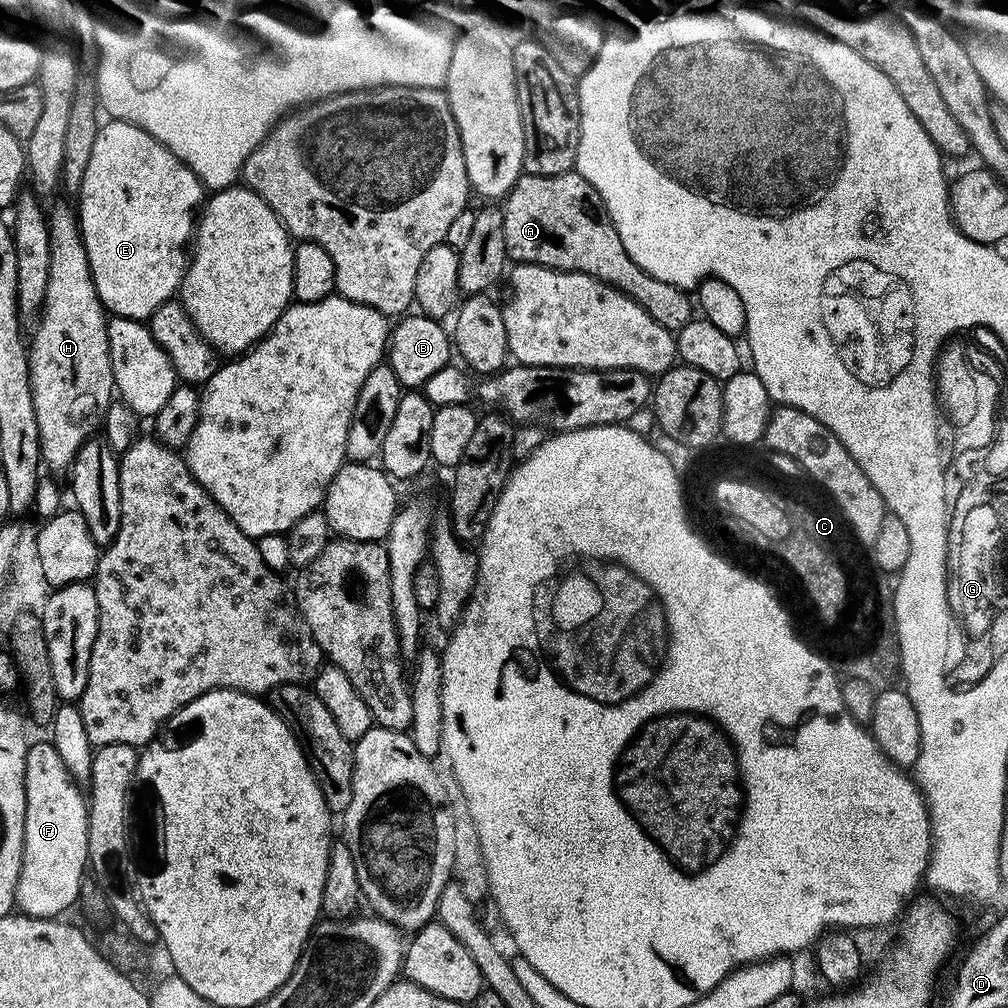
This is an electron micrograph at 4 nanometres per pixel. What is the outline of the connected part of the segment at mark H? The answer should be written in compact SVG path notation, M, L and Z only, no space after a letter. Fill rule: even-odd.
M56 204L47 213L50 234L50 280L46 282L44 312L40 323L31 333L32 342L27 345L28 377L34 398L34 418L38 418L40 458L52 468L71 469L80 448L101 427L104 415L114 402L112 363L108 349L108 325L106 309L101 304L92 281L90 262L84 239L80 233L77 213L68 204Z

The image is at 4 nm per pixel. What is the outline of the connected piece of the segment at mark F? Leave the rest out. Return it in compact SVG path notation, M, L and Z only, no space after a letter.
M50 742L44 744L33 743L29 747L26 758L26 770L24 771L24 789L26 790L26 814L24 815L24 849L22 850L22 866L18 874L18 886L16 887L16 902L15 907L19 909L25 916L37 916L43 920L51 920L53 918L63 917L64 911L67 910L71 904L75 905L80 899L80 882L85 879L86 872L84 867L89 867L90 861L88 859L88 809L90 807L89 801L80 793L81 785L73 780L71 774L66 768L66 764L62 762L59 757L58 750Z

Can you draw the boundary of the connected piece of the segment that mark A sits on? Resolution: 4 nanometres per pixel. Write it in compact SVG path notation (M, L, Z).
M573 170L566 174L554 174L553 176L529 176L521 174L518 182L509 190L502 201L504 209L504 237L506 238L506 250L509 261L516 264L537 264L546 268L553 268L559 272L581 272L590 274L594 278L604 280L619 292L625 292L630 298L634 298L658 322L670 333L677 333L686 326L686 322L694 319L694 300L685 289L678 286L670 286L670 282L662 282L646 270L639 268L630 258L618 230L612 224L608 211L604 209L604 203L600 196L582 178L580 173Z

